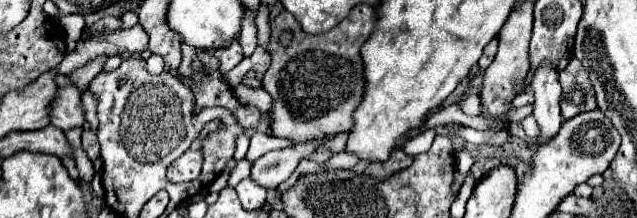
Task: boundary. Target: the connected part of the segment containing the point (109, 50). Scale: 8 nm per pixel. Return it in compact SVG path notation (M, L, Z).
M134 25L132 29L120 29L112 33L102 33L102 35L92 35L90 41L80 43L72 53L68 53L62 61L62 73L70 73L88 61L96 59L98 55L120 55L120 53L142 53L148 49L148 33L140 27Z

